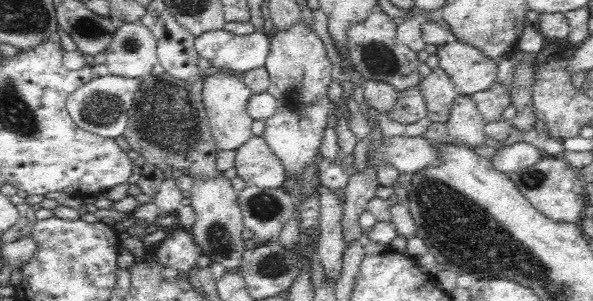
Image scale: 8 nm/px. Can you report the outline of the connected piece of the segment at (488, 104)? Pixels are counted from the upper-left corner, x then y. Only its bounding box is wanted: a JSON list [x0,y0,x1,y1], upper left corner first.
[469,81,512,124]

